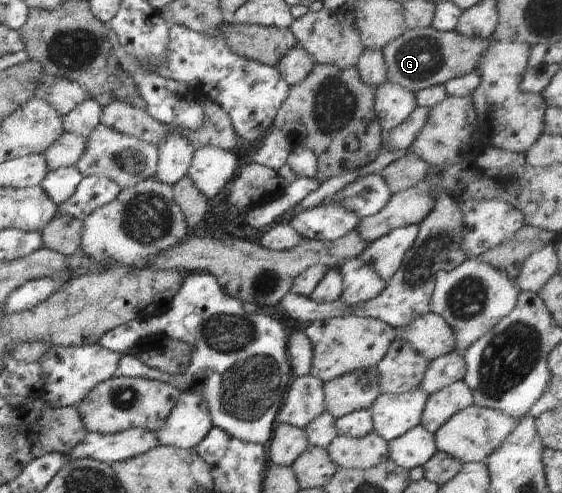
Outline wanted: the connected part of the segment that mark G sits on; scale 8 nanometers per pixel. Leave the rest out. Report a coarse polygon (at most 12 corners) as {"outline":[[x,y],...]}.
{"outline":[[432,26],[384,48],[387,80],[413,93],[474,71],[492,40]]}

